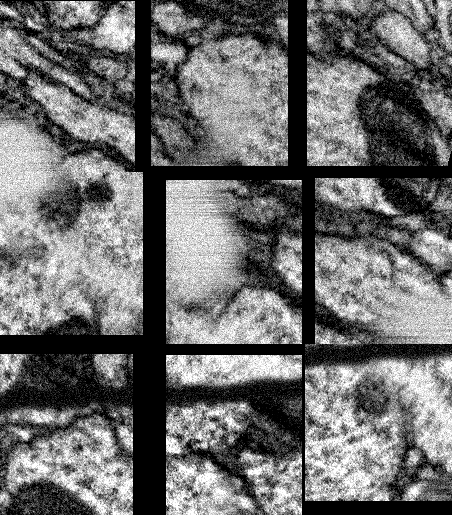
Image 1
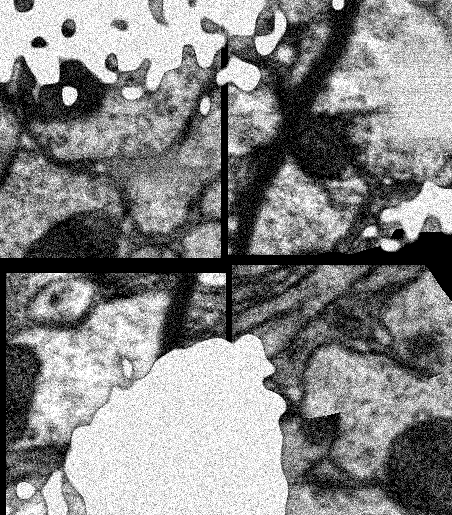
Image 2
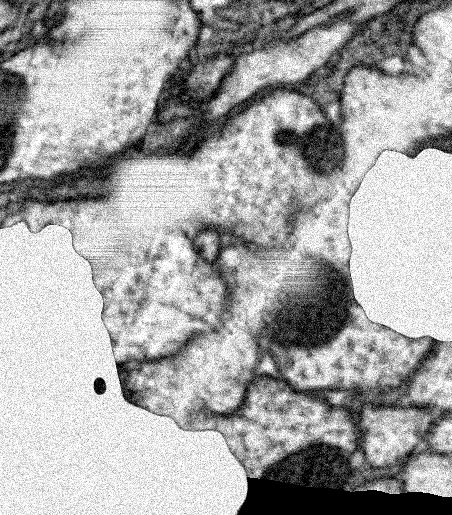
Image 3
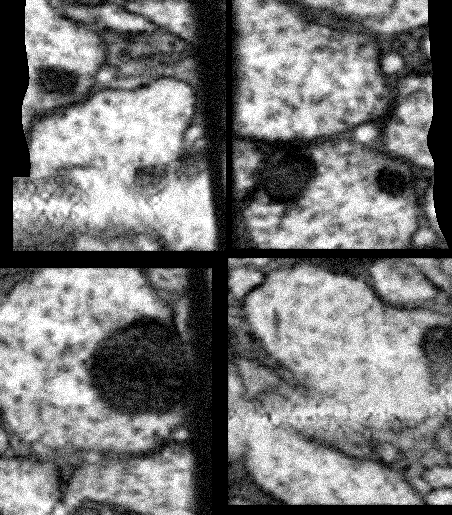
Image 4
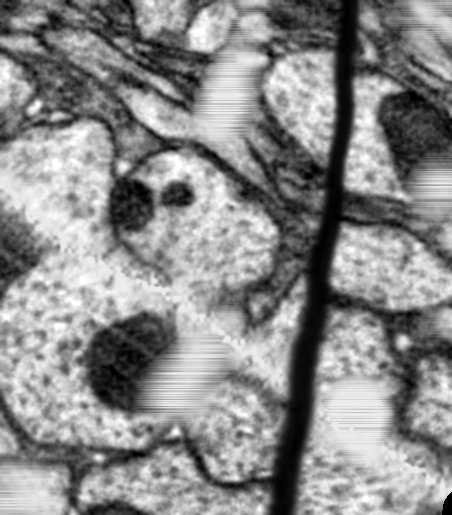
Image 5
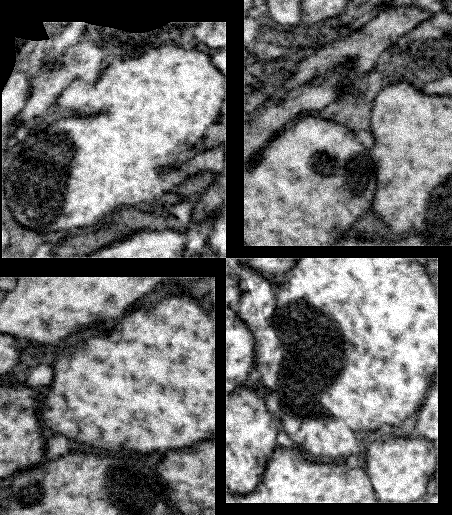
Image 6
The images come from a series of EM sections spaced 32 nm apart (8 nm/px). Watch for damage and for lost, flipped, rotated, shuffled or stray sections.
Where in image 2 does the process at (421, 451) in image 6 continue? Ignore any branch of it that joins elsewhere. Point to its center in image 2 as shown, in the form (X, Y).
(158, 202)

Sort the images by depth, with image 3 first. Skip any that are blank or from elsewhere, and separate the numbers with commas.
3, 1, 5, 2, 4, 6

